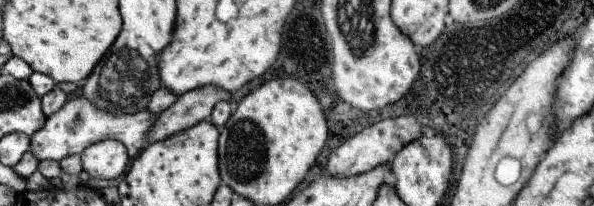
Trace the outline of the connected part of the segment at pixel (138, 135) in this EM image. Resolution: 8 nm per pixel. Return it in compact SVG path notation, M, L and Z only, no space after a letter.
M78 96L72 98L72 100L64 102L56 112L47 116L47 121L44 122L43 129L30 136L29 150L32 152L32 156L36 158L36 161L56 162L62 160L62 158L68 157L69 155L80 155L82 150L87 149L88 146L112 138L113 141L120 142L120 144L124 146L125 153L128 154L128 158L132 160L146 145L146 134L148 134L148 130L150 130L150 126L152 126L154 120L156 120L156 115L150 114L150 112L146 112L146 110L131 114L110 113L106 112L106 110L96 108L92 102L88 101L88 98Z

